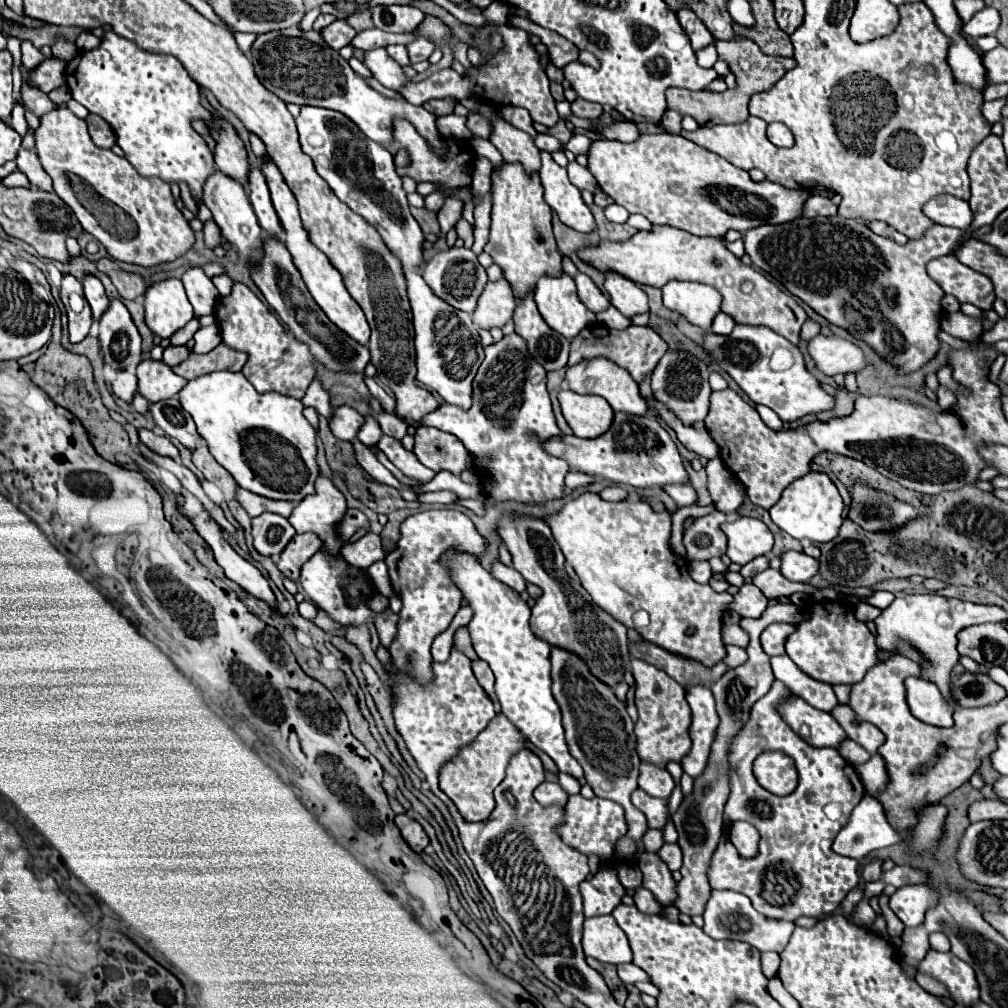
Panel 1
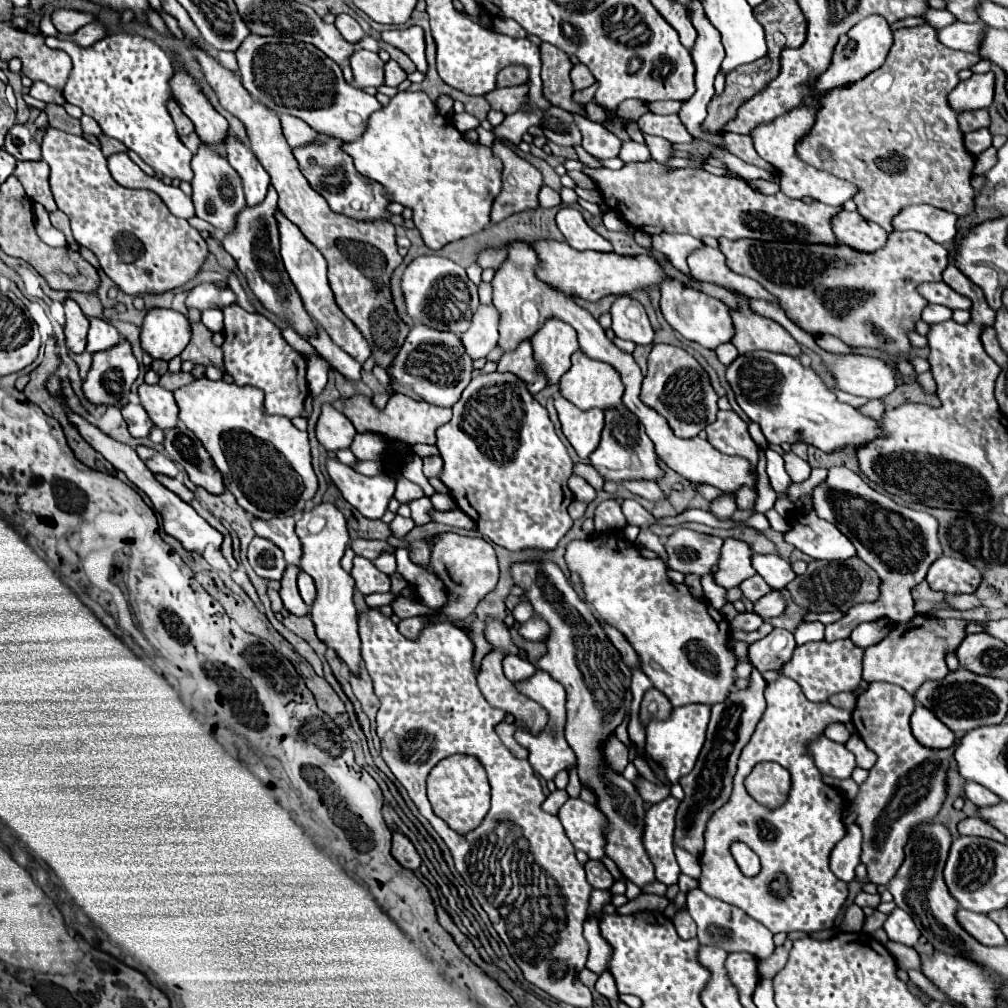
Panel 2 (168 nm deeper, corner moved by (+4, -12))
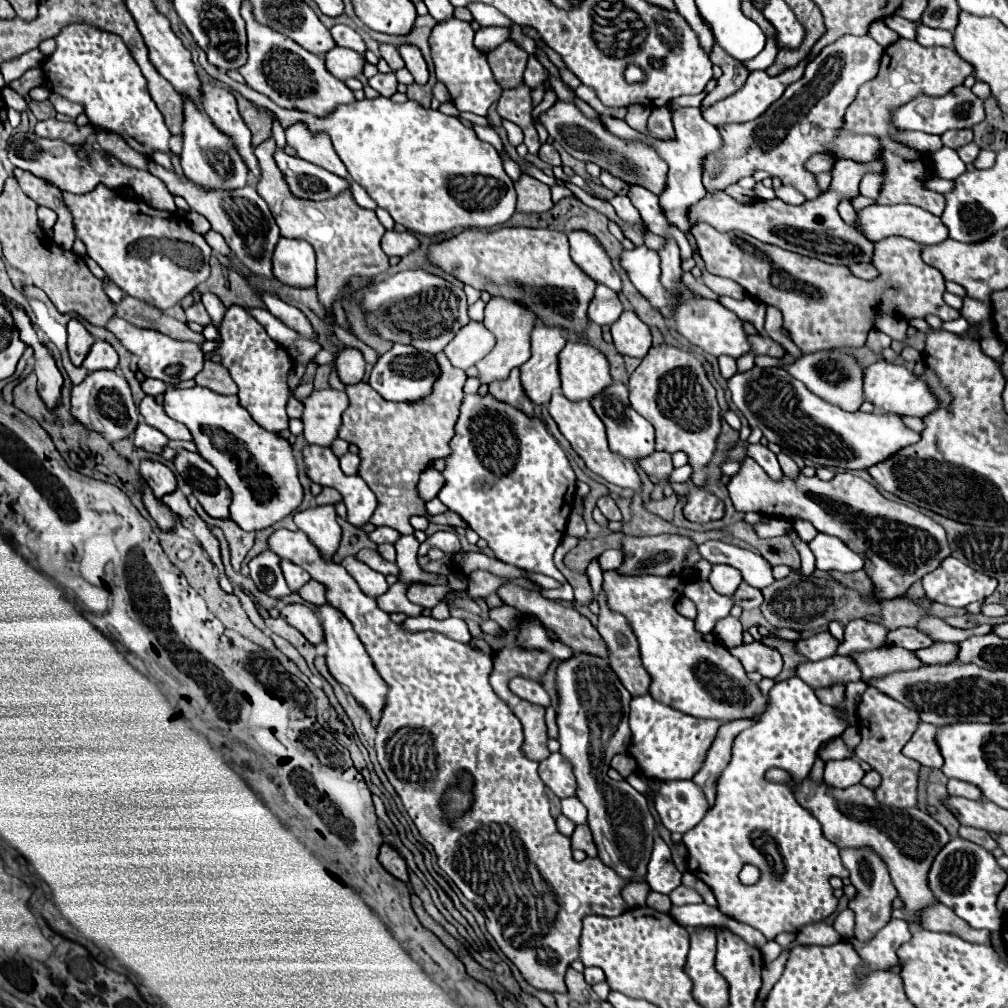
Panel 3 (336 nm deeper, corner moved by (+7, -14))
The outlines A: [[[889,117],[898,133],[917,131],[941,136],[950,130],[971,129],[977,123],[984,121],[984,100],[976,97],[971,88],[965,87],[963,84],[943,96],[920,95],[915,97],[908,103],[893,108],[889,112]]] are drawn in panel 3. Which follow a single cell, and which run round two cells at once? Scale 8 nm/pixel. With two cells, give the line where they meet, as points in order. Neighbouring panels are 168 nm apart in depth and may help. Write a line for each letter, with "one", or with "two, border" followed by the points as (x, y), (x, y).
A: one

